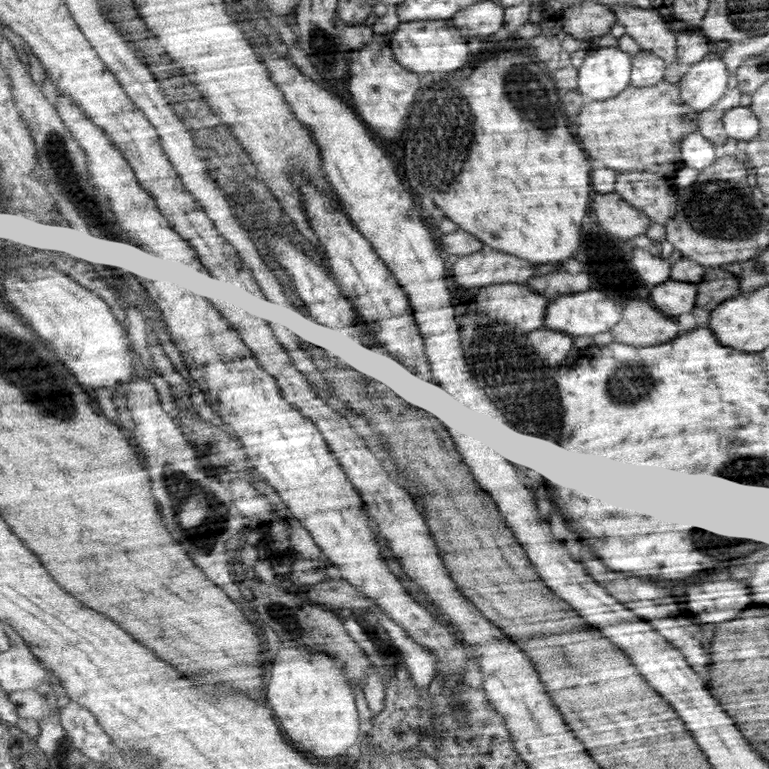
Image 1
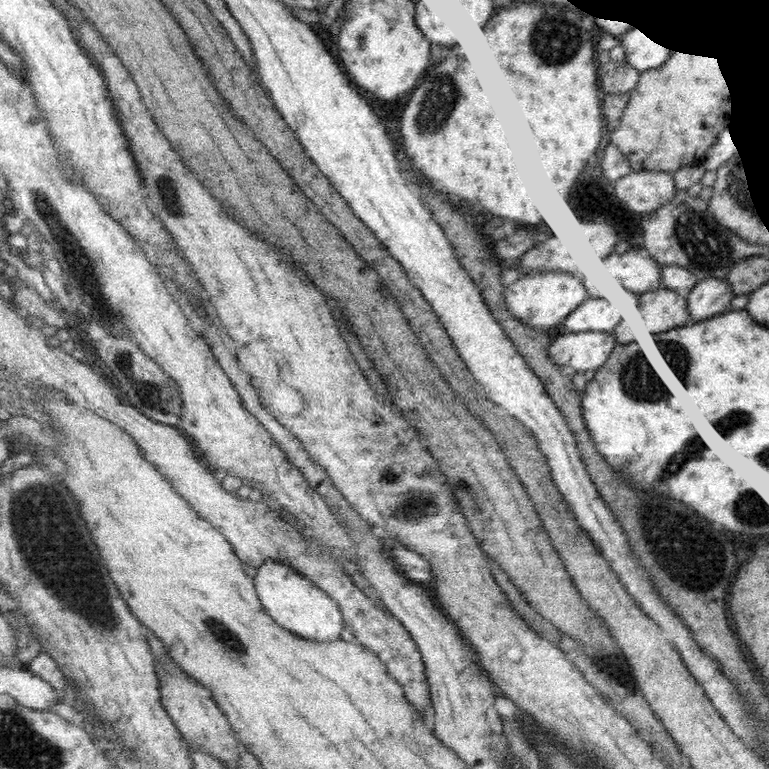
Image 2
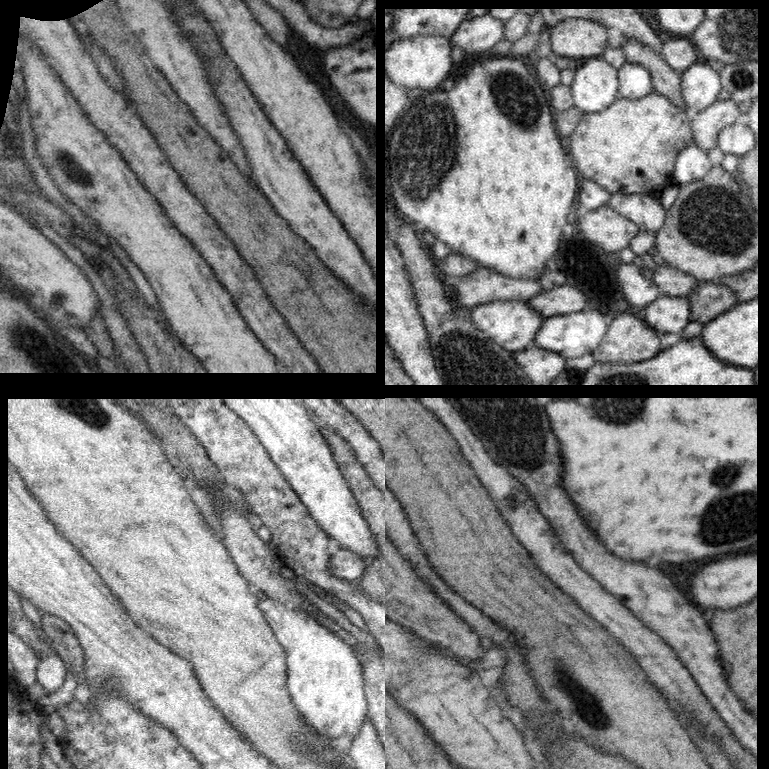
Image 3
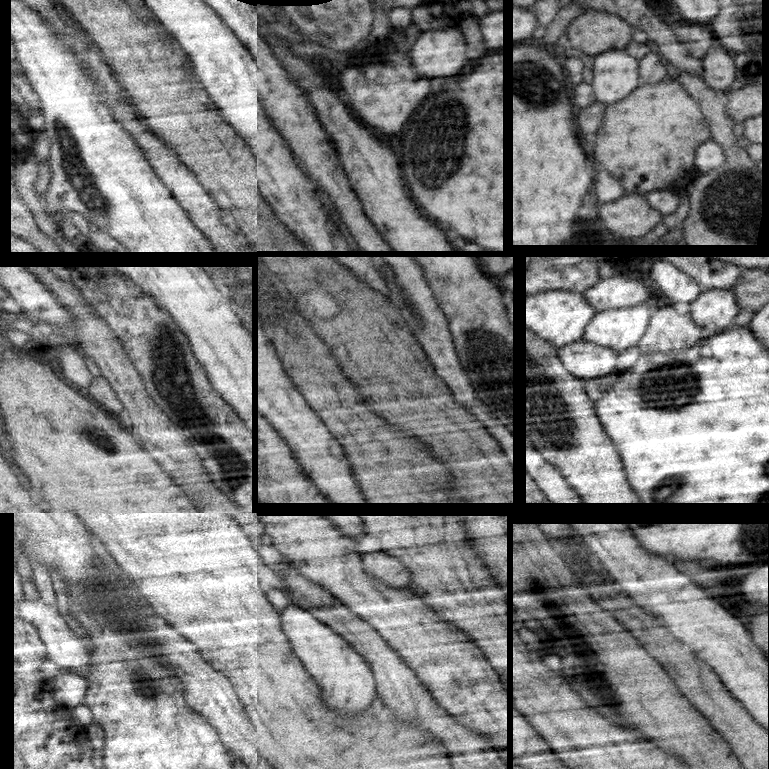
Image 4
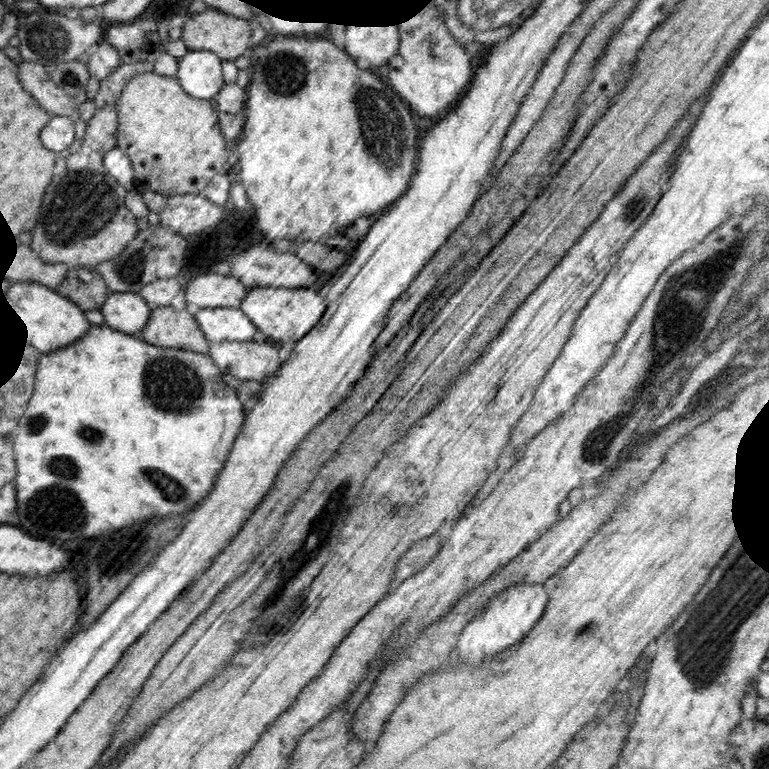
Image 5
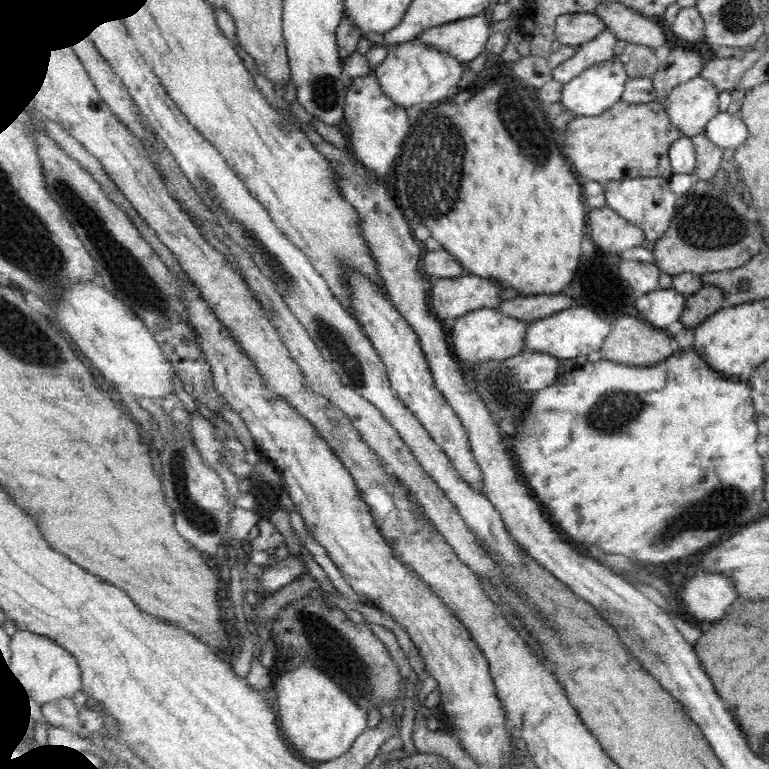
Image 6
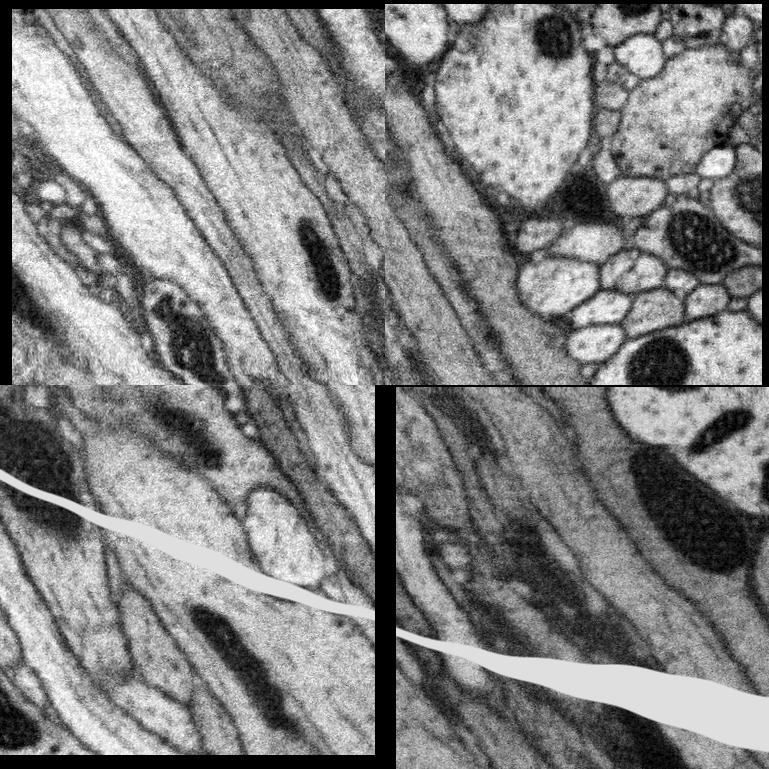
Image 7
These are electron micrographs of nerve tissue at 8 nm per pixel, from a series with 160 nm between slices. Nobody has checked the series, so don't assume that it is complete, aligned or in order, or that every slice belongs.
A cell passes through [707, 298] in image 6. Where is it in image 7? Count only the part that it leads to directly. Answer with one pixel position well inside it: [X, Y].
[741, 283]

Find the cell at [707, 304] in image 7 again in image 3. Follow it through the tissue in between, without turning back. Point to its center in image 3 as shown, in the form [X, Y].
[666, 315]

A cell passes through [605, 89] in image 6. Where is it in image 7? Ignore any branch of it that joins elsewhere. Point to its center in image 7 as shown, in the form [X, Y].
[643, 55]

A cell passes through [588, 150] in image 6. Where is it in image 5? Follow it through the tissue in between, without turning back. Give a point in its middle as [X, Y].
[173, 140]

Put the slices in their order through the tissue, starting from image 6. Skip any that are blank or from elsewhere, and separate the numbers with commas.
6, 1, 3, 4, 5, 2, 7

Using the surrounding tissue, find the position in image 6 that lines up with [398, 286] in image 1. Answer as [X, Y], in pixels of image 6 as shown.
[392, 301]

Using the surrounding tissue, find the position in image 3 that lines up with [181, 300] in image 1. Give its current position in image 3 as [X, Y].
[175, 279]

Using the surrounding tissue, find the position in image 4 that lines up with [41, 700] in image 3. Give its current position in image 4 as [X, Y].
[72, 715]

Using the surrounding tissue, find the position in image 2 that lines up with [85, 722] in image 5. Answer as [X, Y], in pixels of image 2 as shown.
[707, 731]

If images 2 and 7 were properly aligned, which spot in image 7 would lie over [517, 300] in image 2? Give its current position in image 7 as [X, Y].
[517, 298]

